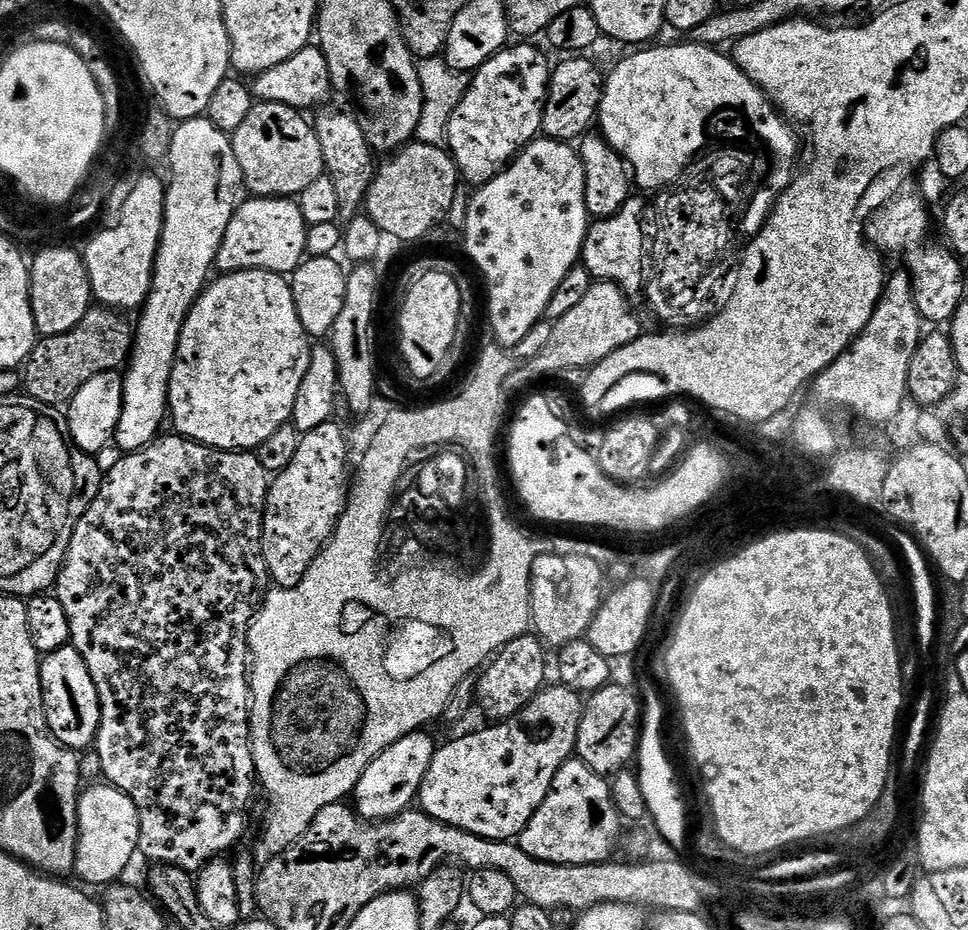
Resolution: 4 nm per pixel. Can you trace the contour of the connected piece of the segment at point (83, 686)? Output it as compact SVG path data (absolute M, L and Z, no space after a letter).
M71 646L47 653L40 662L40 680L44 684L44 713L52 737L66 748L91 749L100 729L100 695L82 654Z

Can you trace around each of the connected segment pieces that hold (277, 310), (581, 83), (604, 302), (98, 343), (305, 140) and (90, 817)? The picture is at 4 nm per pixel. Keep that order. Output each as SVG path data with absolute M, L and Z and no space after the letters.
M242 270L241 272L226 272L217 275L200 293L194 302L186 322L182 326L182 334L176 351L176 361L170 374L168 383L168 411L170 413L170 424L177 433L186 440L194 440L197 444L204 444L207 448L221 448L224 452L239 452L241 450L255 450L260 447L278 426L289 423L294 410L294 398L298 398L298 386L302 386L302 378L312 361L313 345L310 337L298 318L298 310L294 306L294 294L292 285L281 273L258 270Z
M572 54L560 65L552 68L552 78L548 81L548 96L544 99L544 113L540 127L549 140L576 142L593 127L597 119L602 94L604 93L605 73L584 54Z
M593 282L583 295L582 302L579 302L578 306L568 314L555 320L550 342L543 346L541 353L523 361L516 372L510 374L506 382L502 382L502 394L506 398L512 398L518 395L527 384L532 384L543 376L555 378L563 369L570 367L589 369L592 365L602 362L602 358L614 354L614 350L637 340L642 335L642 328L640 328L639 318L632 313L628 300L629 297L618 285Z
M107 306L89 307L88 313L66 334L37 339L22 368L22 388L27 395L49 406L67 405L94 378L103 372L123 369L132 354L134 328L127 315Z
M278 102L253 103L250 115L243 120L242 126L238 126L236 132L231 133L230 139L232 149L238 158L242 184L245 189L249 188L253 197L257 196L279 196L281 198L296 198L310 182L314 182L319 176L325 175L323 150L316 137L316 129L310 120L301 114L297 109L279 104Z
M99 782L93 788L85 787L80 793L80 805L78 814L78 846L76 847L75 875L80 875L88 884L102 884L109 886L117 883L120 876L128 868L132 859L137 859L140 847L140 815L134 806L134 802L120 788L114 788L107 782Z

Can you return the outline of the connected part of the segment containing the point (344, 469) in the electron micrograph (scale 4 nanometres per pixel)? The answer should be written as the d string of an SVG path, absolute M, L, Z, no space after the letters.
M329 422L322 426L314 426L314 430L303 433L298 442L298 451L294 453L294 459L290 462L290 466L286 466L280 472L275 473L268 490L268 501L264 504L264 547L262 549L262 564L266 569L267 575L268 572L272 575L273 585L275 585L276 588L293 588L294 586L298 586L298 582L302 582L306 570L310 570L314 558L320 555L320 551L322 551L328 539L334 534L334 530L342 518L344 508L348 505L349 487L350 468L348 472L348 440L344 437L343 430L336 425L336 422Z

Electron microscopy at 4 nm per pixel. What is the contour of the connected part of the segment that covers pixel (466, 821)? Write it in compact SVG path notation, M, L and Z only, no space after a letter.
M563 686L545 687L541 692L527 704L523 710L516 716L511 716L509 720L501 720L493 723L492 728L484 728L481 732L472 732L469 736L460 736L457 740L452 740L449 744L441 743L436 749L434 758L430 762L430 770L426 770L426 778L420 787L418 797L419 807L430 818L434 818L443 824L450 826L458 826L462 830L466 830L475 836L481 836L487 840L506 840L515 841L520 833L524 831L526 825L530 822L532 815L538 810L538 806L542 806L542 802L546 798L546 794L552 785L554 774L567 760L573 759L576 751L576 739L578 738L578 726L582 722L582 714L584 713L585 701L582 699L581 693L570 690Z

